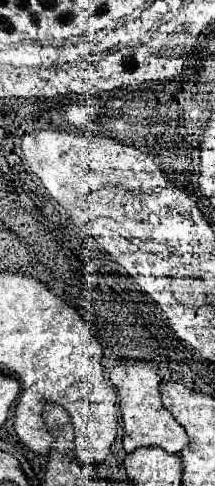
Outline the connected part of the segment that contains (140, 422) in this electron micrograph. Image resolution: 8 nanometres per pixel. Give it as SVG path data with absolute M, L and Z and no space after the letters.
M118 365L110 371L110 381L118 389L120 395L120 409L122 409L122 445L126 453L132 453L138 447L146 445L158 445L162 449L168 449L170 453L180 453L188 445L188 435L180 427L180 423L164 409L158 393L160 377L139 365Z

